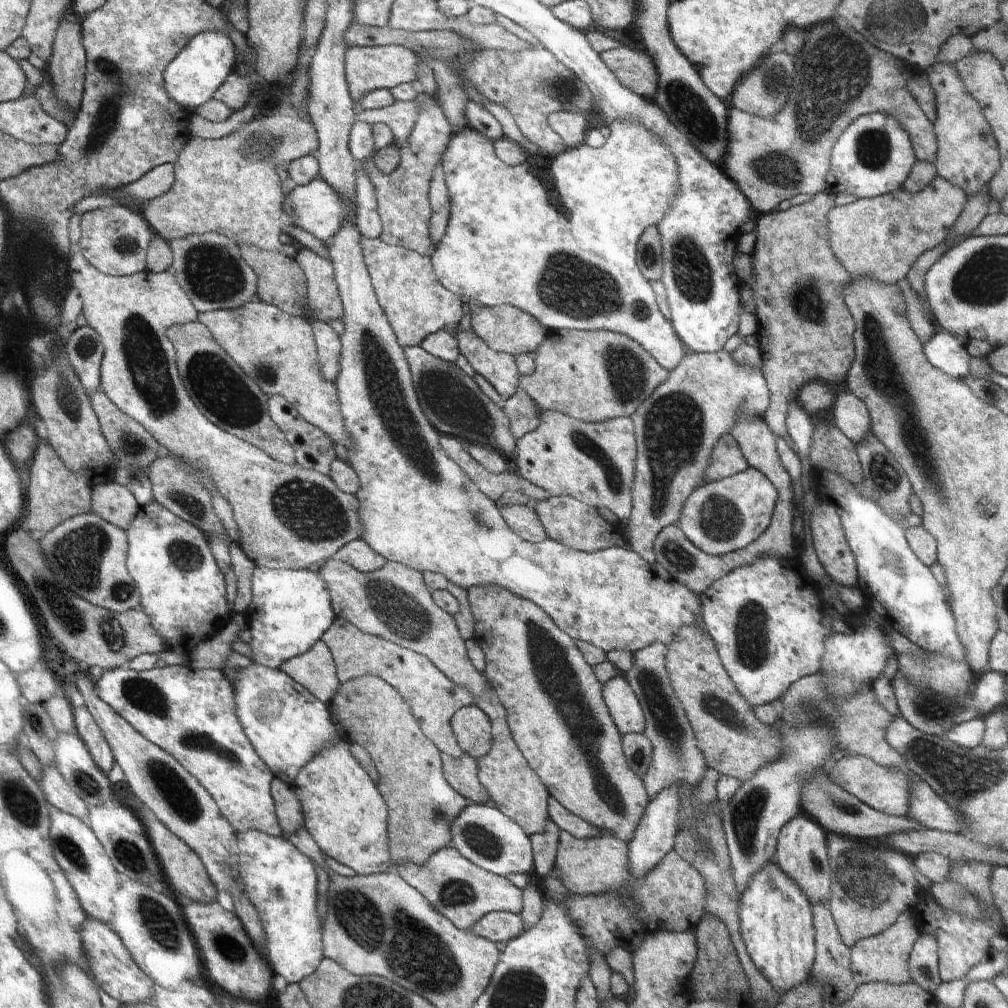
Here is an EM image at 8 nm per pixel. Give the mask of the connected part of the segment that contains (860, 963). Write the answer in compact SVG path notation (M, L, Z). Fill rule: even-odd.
M909 912L902 913L897 921L879 935L856 942L851 950L851 973L854 980L863 985L871 982L903 985L911 980L908 959L919 937L917 924Z

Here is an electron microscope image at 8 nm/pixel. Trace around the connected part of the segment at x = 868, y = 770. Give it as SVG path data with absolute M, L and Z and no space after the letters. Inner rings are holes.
M852 755L842 757L828 772L829 777L844 790L859 798L864 804L889 817L905 817L909 805L909 777L902 771L878 766L869 758Z

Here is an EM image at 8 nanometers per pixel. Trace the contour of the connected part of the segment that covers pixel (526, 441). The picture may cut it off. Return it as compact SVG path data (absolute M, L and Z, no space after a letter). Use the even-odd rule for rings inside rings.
M545 410L540 411L540 420L541 424L538 425L536 430L526 433L517 440L517 458L514 459L512 468L514 468L523 479L535 484L539 489L546 490L546 492L550 493L552 497L568 495L574 497L580 502L583 502L584 504L587 504L589 507L611 510L619 518L619 526L622 528L624 536L626 536L627 529L623 526L623 522L630 516L633 507L633 494L631 493L631 490L634 482L635 458L637 457L635 426L630 420L630 417L618 417L608 421L602 421L601 423L585 423L558 411Z

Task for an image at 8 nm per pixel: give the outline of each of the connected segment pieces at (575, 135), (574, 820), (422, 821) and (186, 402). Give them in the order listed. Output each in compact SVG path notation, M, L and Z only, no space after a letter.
M556 111L550 113L547 123L560 136L566 150L584 144L587 133L586 119L580 113Z
M552 796L547 801L547 811L549 818L558 825L560 831L565 830L572 833L576 838L585 839L598 835L609 836L607 832L601 831L599 828L582 820L579 816L572 814L569 810L566 810L566 807L562 806Z
M364 675L341 683L336 691L336 696L328 705L341 740L365 748L380 775L376 785L388 807L387 831L392 869L406 861L422 864L437 850L450 846L451 822L470 803L498 808L496 802L490 798L489 790L486 790L478 778L477 762L464 752L458 758L441 753L430 739L426 738L412 714L410 705L393 686L381 678Z
M73 247L67 254L66 259L66 278L68 280L68 286L74 292L78 293L78 296L82 298L84 316L87 320L87 325L91 329L94 329L98 336L101 338L103 344L103 357L101 360L101 379L100 390L104 391L104 394L110 398L112 402L122 412L125 412L128 416L136 419L152 436L161 444L164 452L176 456L178 459L183 459L186 463L189 463L192 467L195 464L205 467L211 482L215 485L216 490L228 501L231 509L233 510L233 517L236 521L237 527L240 533L240 542L237 546L241 548L252 562L255 562L258 567L268 567L271 569L292 569L297 571L298 569L309 569L312 564L324 564L330 558L335 558L338 550L343 544L350 541L360 539L363 535L362 521L359 519L359 502L358 499L350 493L340 490L329 476L323 475L321 472L314 469L305 469L300 465L287 465L275 458L272 458L269 454L266 454L263 450L260 450L257 446L242 440L240 437L227 433L225 430L218 428L215 424L212 424L199 410L198 407L192 402L190 396L186 392L184 383L182 382L179 370L177 369L177 352L174 348L173 342L165 335L166 331L174 325L183 325L184 323L191 323L197 320L198 311L193 305L193 302L186 296L186 293L182 290L182 287L178 284L177 278L170 270L163 273L150 273L148 270L133 274L124 275L121 277L113 277L103 272L100 272L97 268L94 268L84 255L78 250L77 247Z

